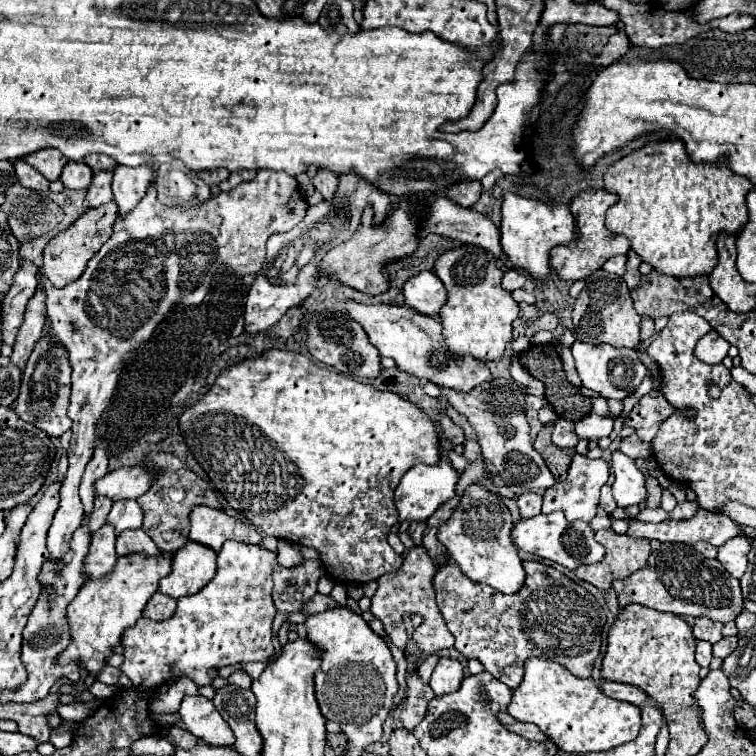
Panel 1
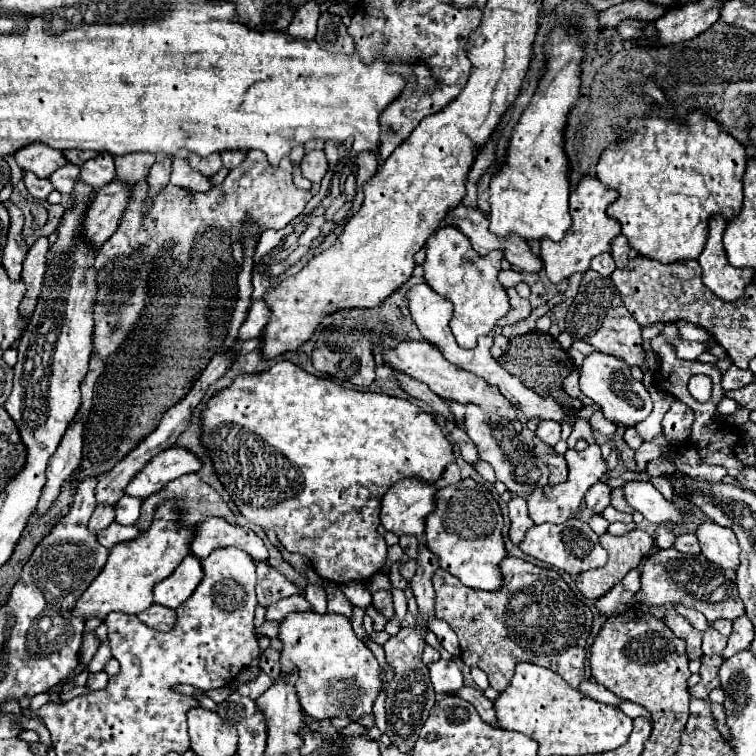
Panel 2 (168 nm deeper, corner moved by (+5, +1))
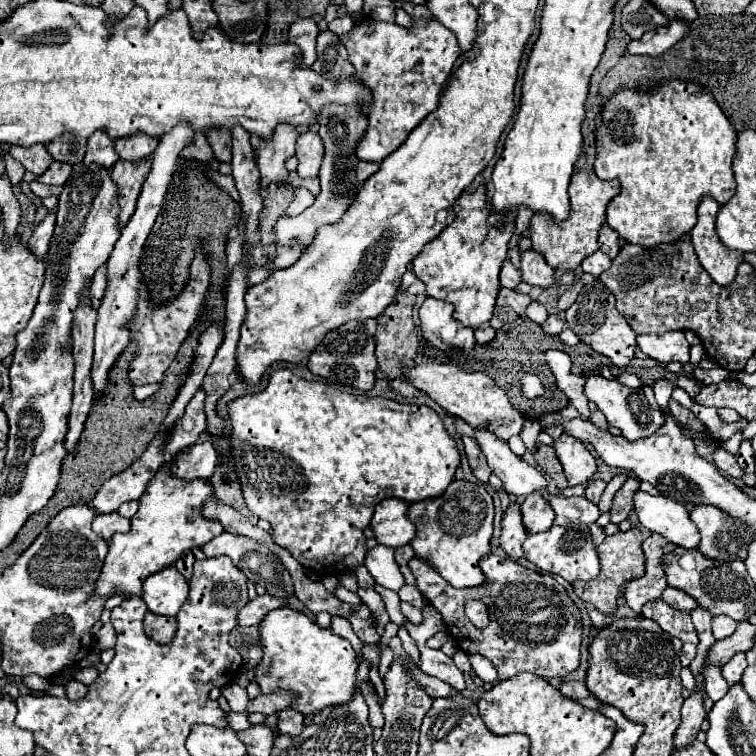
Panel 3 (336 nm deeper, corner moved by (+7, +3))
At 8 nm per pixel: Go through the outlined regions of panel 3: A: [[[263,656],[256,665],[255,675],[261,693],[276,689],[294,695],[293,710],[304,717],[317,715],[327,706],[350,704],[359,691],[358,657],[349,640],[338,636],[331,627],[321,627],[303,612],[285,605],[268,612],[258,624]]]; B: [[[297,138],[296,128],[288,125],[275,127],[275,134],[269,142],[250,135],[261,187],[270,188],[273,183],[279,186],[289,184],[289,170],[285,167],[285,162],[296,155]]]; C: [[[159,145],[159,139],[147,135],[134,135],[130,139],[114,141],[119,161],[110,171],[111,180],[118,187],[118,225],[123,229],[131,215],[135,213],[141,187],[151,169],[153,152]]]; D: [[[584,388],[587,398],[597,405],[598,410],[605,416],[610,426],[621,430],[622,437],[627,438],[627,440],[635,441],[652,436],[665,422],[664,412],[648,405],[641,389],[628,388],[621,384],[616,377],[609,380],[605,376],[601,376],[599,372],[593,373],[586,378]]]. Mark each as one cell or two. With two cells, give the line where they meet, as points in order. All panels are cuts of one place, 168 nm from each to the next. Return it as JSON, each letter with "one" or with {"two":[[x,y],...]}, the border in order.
{"A":"one","B":"one","C":{"two":[[149,158],[143,159],[140,162],[127,162],[120,159]]},"D":"one"}

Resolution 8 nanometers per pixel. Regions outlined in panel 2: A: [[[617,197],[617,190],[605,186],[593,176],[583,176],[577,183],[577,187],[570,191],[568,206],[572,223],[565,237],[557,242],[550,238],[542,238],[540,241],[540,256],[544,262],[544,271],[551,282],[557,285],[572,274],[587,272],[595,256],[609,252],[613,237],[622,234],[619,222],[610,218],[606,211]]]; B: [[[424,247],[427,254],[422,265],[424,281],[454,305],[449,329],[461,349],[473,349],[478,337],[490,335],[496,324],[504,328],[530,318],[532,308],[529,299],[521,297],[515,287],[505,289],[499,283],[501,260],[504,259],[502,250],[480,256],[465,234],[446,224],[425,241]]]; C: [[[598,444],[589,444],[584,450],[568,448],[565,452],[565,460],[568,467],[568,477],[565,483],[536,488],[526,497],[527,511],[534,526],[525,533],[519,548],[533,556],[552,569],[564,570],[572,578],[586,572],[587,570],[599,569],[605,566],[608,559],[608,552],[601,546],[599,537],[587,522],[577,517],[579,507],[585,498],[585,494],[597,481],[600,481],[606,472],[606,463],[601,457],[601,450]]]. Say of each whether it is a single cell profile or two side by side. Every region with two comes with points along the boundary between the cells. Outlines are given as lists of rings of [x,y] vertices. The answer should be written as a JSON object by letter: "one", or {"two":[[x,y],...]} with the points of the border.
{"A":"one","B":{"two":[[506,289],[505,292],[509,306],[496,323]]},"C":{"two":[[576,516],[560,523],[546,521],[534,525]]}}

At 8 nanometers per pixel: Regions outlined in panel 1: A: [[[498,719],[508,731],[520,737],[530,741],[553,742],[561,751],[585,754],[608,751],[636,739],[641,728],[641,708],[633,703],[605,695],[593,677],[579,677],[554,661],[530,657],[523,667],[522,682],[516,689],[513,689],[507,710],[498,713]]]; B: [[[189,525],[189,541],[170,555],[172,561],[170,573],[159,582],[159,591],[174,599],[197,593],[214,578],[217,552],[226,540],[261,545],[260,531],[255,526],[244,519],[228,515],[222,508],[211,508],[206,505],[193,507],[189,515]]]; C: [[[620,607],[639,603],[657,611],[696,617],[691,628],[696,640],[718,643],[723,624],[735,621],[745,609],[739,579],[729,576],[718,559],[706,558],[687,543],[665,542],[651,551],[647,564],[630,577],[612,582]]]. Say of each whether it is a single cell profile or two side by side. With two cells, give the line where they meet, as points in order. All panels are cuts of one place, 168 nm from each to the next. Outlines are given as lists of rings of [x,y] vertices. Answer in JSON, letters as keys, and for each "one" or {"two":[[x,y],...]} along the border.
{"A":{"two":[[506,711],[520,721],[532,722],[552,741]]},"B":{"two":[[189,540],[200,542],[217,551]]},"C":{"two":[[696,618],[706,617],[723,623]]}}

